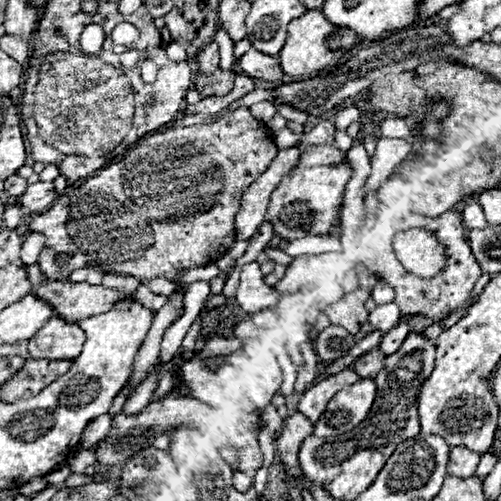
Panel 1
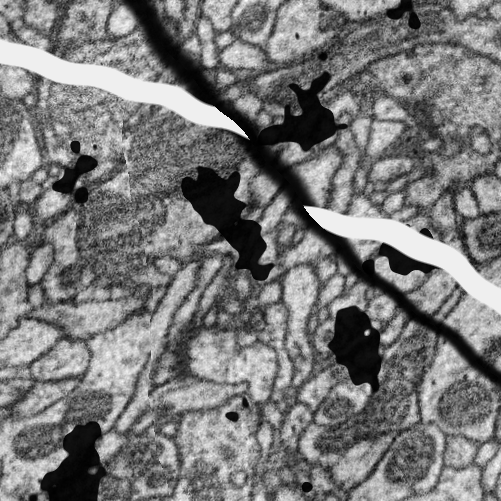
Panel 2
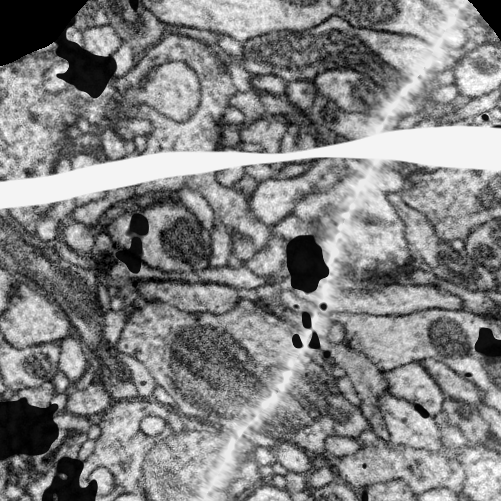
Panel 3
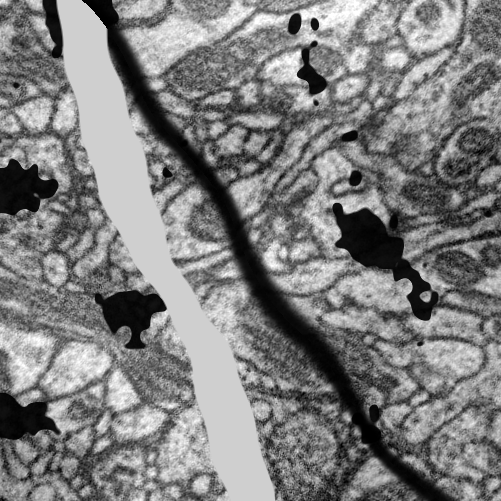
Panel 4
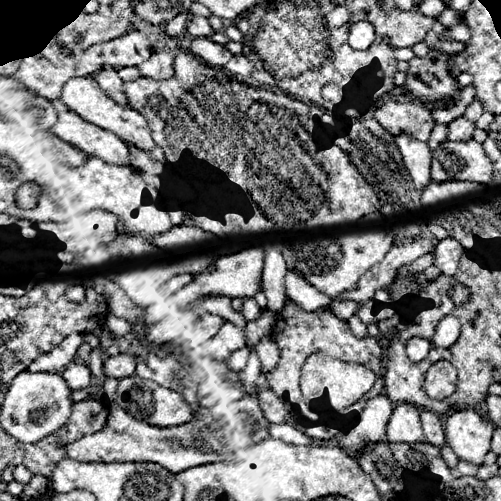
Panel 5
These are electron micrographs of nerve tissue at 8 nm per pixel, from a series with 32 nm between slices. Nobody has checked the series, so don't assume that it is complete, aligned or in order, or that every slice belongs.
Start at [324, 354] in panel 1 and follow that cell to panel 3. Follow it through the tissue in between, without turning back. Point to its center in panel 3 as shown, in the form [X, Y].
[296, 143]

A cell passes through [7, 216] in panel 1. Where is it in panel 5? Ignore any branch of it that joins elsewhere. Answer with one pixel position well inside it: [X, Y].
[177, 26]

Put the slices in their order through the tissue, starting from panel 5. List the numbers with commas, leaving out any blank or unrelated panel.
5, 4, 3, 2, 1

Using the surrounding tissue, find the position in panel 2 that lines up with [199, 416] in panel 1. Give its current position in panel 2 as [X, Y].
[204, 395]

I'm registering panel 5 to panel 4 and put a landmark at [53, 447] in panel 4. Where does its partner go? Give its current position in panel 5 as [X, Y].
[484, 135]

